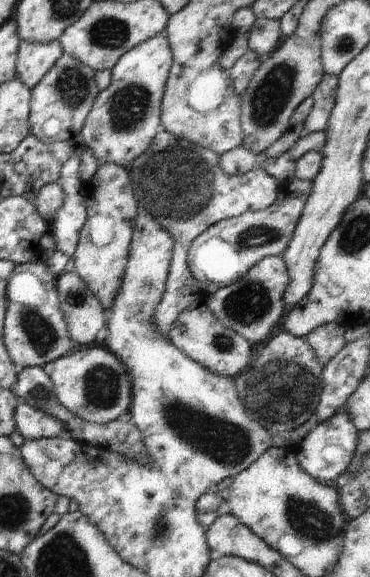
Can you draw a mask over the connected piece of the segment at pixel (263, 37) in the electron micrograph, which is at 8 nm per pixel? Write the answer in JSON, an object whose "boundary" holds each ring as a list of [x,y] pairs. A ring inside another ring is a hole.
{"boundary":[[[256,18],[248,32],[248,49],[264,57],[277,46],[282,32],[282,20]]]}

